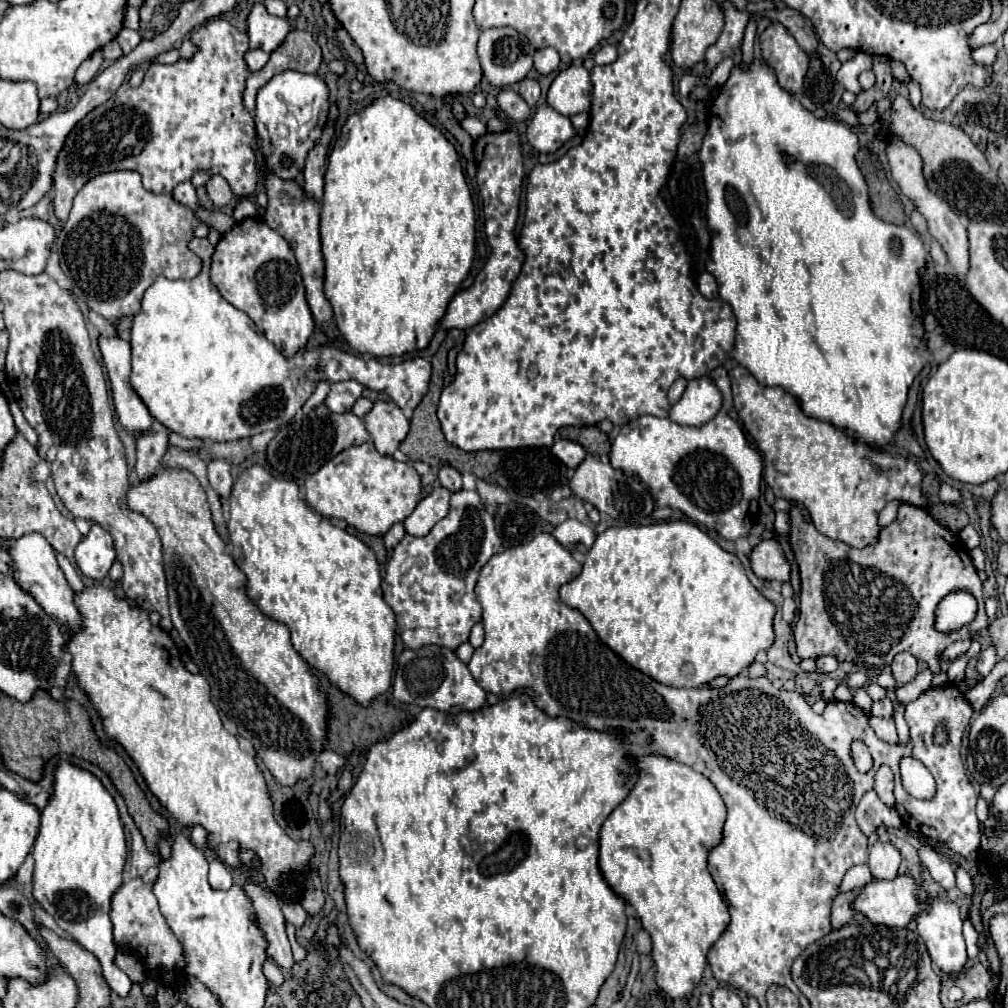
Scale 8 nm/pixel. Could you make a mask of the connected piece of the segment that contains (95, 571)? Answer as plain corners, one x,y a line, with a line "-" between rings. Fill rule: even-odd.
94,523
90,527
90,533
82,537
82,541
76,547
78,569
88,579
104,581
114,561
116,561
116,549
110,533

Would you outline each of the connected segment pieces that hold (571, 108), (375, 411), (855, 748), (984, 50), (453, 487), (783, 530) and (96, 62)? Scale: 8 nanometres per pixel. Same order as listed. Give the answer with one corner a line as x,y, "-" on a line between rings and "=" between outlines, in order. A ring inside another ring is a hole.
572,65
562,71
548,89
548,105
566,117
590,111
592,79
582,65
=
392,401
374,403
372,411
364,417
364,423
378,453
388,457
394,457
400,443
408,435
408,419
=
862,741
852,743
852,759
860,773
868,773
872,769
872,757
868,753
868,747
=
984,45
984,47
978,47
976,51
972,51
972,59
976,63
984,63
984,65
992,65
996,61
996,55
998,55
998,49
994,45
=
444,465
444,467
440,467
440,471
438,471
438,483
442,485
442,487
446,487
448,491
458,491
460,487
462,487
462,475
454,469
454,467
448,467
448,465
=
783,511
775,512
775,521
774,521
774,529
776,535
783,536
787,535
789,532
789,515
=
98,49
96,53
92,53
92,57
88,57
76,71
76,83
78,85
86,85
90,83
96,75
98,75
98,69
102,65
104,57
102,57
102,49

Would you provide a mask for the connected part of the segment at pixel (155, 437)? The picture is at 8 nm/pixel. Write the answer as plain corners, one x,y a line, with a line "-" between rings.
156,425
138,437
138,443
136,443
138,479
148,479
162,467
162,455
168,449
168,433
170,431
166,427

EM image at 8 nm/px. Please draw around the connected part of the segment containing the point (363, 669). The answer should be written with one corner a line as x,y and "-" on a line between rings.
250,465
246,467
240,477
236,479
232,493
230,493
230,521
228,521
228,533
230,533
230,541
232,541
232,559
234,563
244,571
248,583
246,583
246,595
250,597
250,601
270,619
284,623
290,629
292,635
292,645
294,649
302,655
304,661
308,661
314,669
318,669
320,673
324,673
338,689
342,689
344,693
348,693
350,697
354,697
358,703
368,705
376,695
382,695
384,691
390,689
390,681
392,681
392,665
394,665
394,613
392,609
386,605
384,601
380,583
382,583
382,575
379,564
374,551
362,543
358,537
350,535
344,529
338,529
330,523
328,517
318,515
316,511
312,511
302,499
300,499
300,491
298,485
294,481
286,481
286,479
276,479
274,475
270,475
262,465

